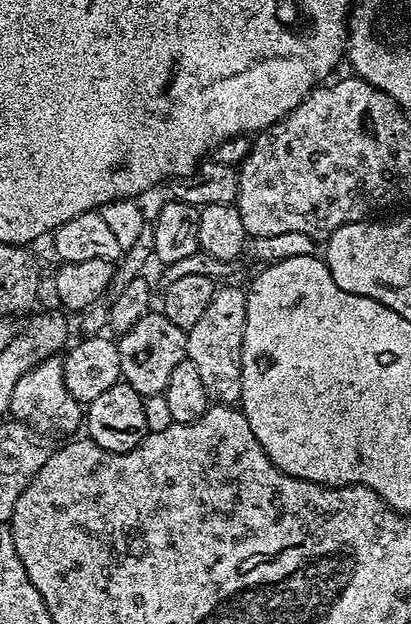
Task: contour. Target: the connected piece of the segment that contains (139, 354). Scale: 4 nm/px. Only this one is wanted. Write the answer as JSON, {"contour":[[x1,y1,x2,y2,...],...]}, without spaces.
{"contour":[[148,312,128,332,117,339,120,352,121,381,127,382,143,399,151,398,154,394,165,394,168,379,176,364,186,356,186,331,172,324,161,312]]}

